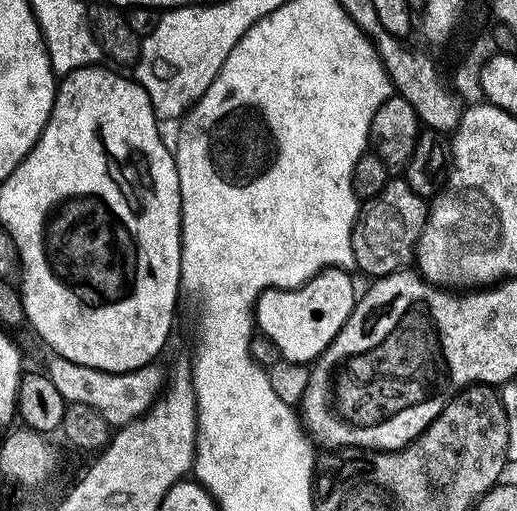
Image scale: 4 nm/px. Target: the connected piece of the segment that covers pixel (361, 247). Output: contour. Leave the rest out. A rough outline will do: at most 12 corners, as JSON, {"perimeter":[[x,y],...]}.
{"perimeter":[[389,180],[363,204],[352,246],[375,280],[401,272],[425,229],[427,200]]}

